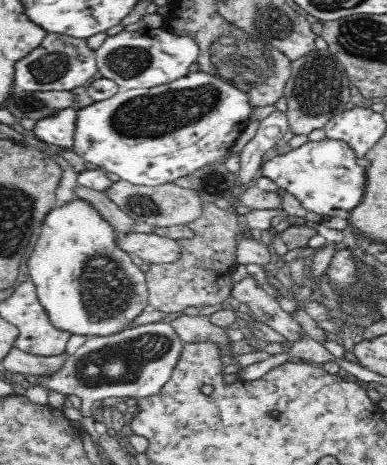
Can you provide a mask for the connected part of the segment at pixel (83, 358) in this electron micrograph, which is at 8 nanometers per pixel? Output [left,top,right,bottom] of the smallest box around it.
[24,320,183,417]

